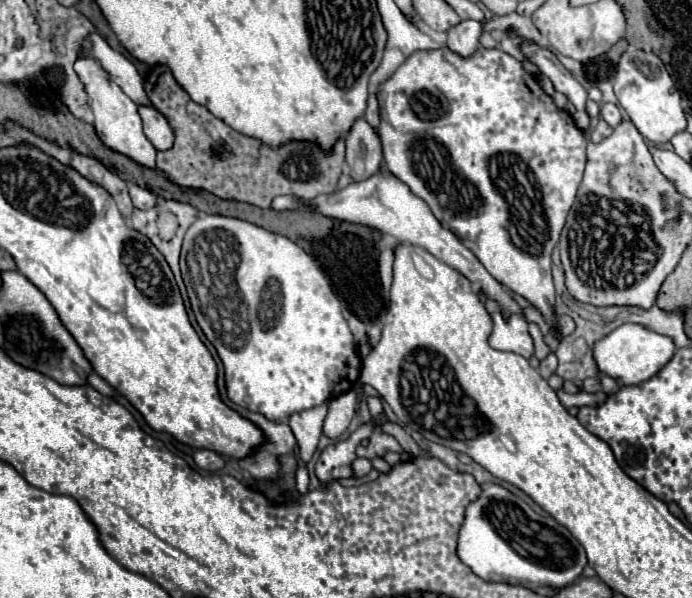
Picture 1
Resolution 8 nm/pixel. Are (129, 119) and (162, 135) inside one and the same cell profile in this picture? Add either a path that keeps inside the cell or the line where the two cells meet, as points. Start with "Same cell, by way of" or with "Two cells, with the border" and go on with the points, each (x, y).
Two cells, with the border (139, 106), (139, 113), (143, 120), (144, 134), (146, 134), (148, 140), (150, 140), (152, 146), (154, 146), (154, 148), (156, 148), (157, 151)

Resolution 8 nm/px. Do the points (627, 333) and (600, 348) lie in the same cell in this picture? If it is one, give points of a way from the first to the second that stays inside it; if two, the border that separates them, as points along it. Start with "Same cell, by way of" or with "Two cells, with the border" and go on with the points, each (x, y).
Same cell, by way of (613, 341)

